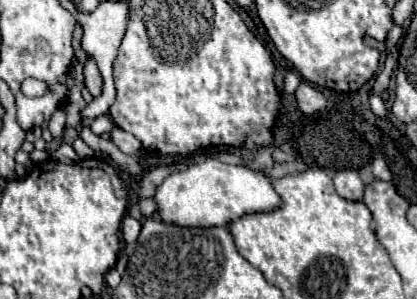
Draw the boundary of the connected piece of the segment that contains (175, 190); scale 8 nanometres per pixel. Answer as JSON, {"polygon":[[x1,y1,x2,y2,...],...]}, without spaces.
{"polygon":[[211,158,167,176,155,192,155,202,159,206,159,216,163,222,197,228,227,226,243,214,275,210,275,206,279,206,279,202,283,200,279,198,279,194,275,194,271,182,273,178,263,172,245,166,223,164]]}

